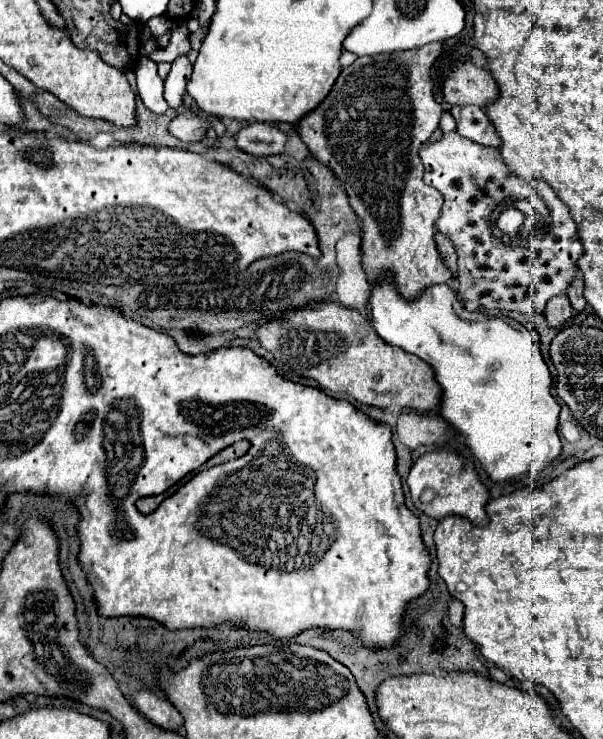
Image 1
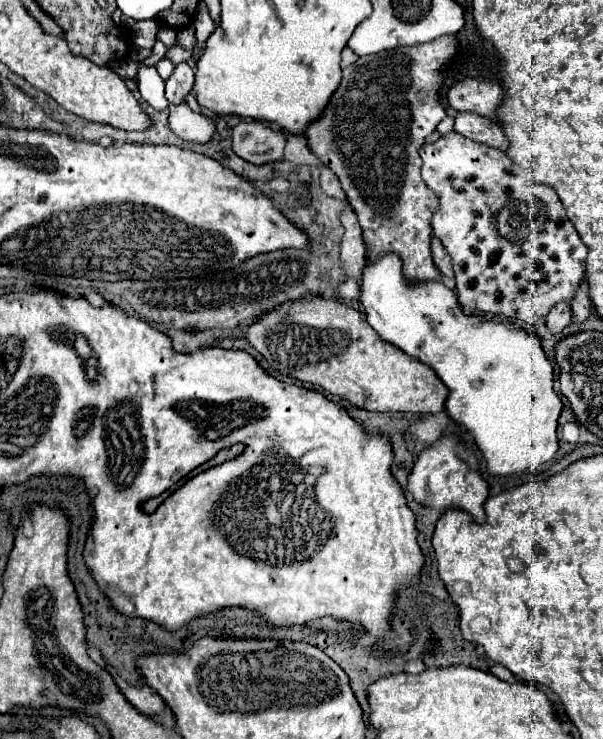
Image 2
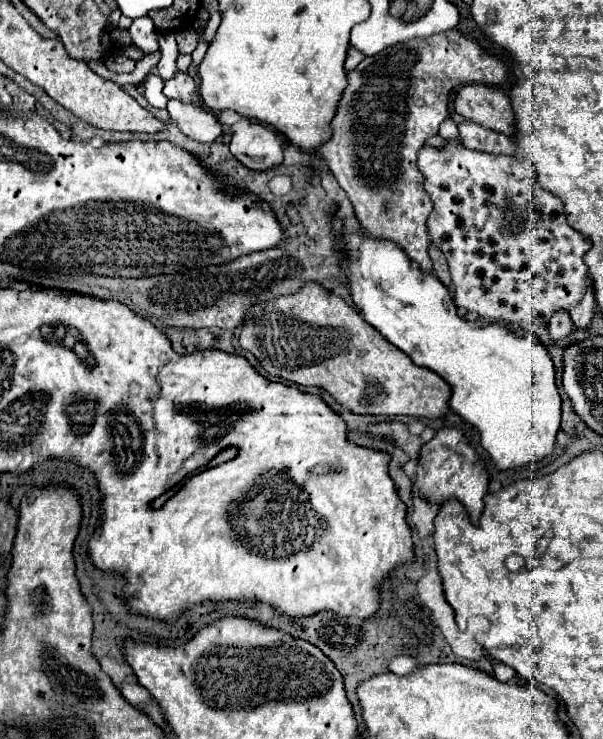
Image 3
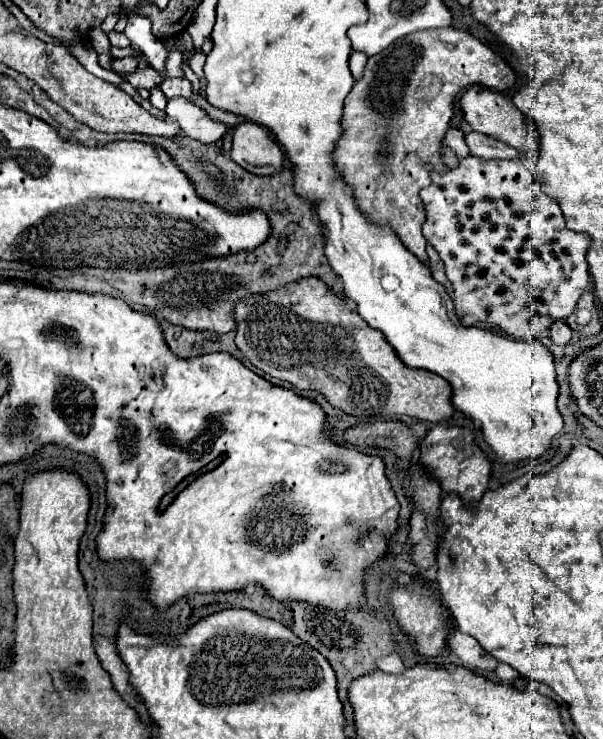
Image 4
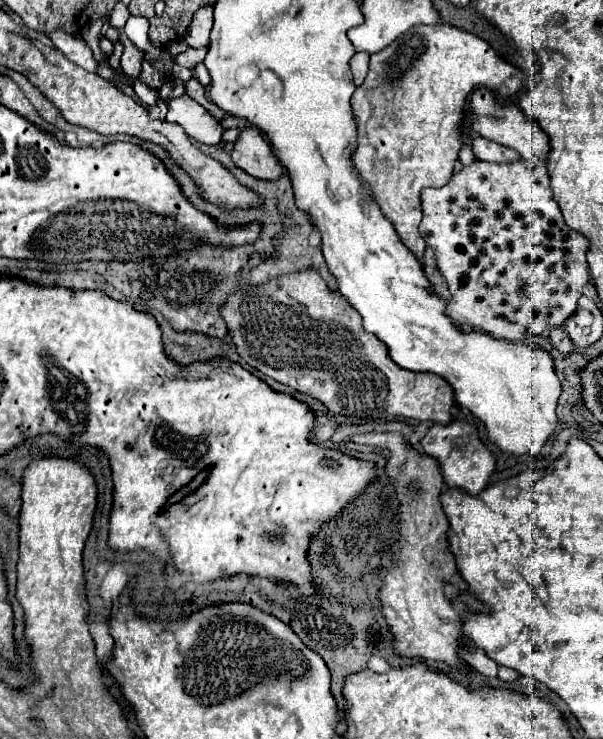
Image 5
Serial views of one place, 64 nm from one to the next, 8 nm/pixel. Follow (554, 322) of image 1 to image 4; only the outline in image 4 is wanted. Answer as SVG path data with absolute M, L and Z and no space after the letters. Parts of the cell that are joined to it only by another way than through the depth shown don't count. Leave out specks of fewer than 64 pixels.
M558 320L556 324L552 324L550 328L550 340L558 346L566 346L572 338L572 330L568 328L568 324L564 320Z

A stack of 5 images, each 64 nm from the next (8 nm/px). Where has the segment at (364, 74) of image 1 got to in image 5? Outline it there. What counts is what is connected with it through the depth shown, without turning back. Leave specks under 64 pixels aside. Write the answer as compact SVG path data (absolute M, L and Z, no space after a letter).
M418 24L404 32L388 48L370 56L370 72L364 84L354 92L352 108L358 122L358 148L354 166L358 176L370 188L382 214L392 222L404 246L416 254L418 260L424 256L426 242L422 240L418 226L422 220L420 190L440 188L448 184L454 174L454 162L462 148L462 120L468 112L468 98L474 88L488 88L500 100L514 98L524 86L526 74L516 66L502 60L488 42L482 38L448 24Z

